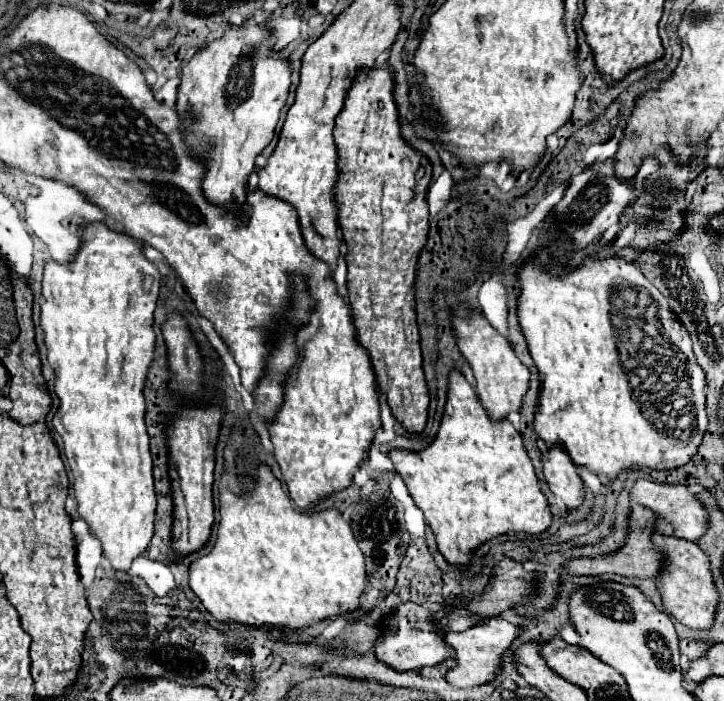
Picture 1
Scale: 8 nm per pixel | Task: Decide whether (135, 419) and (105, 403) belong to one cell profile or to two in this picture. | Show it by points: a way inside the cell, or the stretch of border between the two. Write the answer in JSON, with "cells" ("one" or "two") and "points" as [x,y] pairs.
{"cells":"one","points":[[137,414],[107,410]]}

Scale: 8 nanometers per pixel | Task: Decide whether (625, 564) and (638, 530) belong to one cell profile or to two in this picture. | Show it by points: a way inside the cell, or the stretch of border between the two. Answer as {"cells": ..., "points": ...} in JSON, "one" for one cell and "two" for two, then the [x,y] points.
{"cells":"one","points":[[628,560]]}

